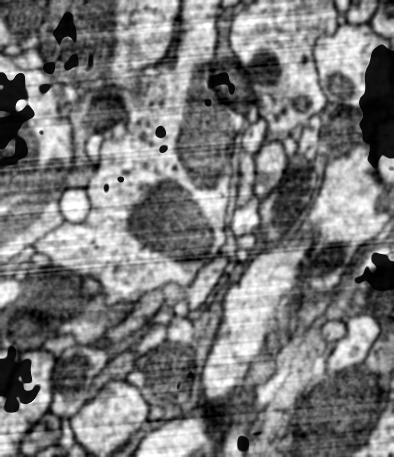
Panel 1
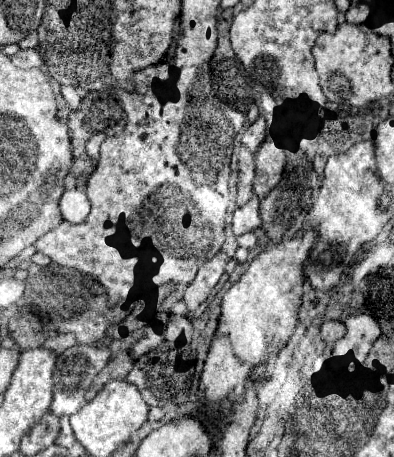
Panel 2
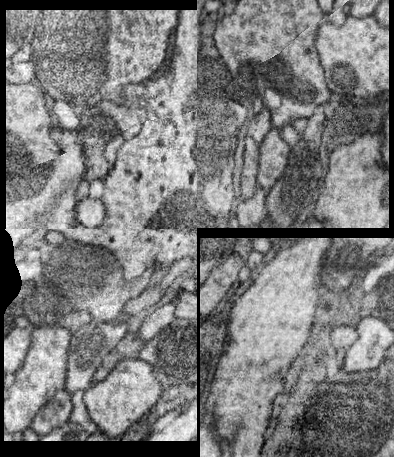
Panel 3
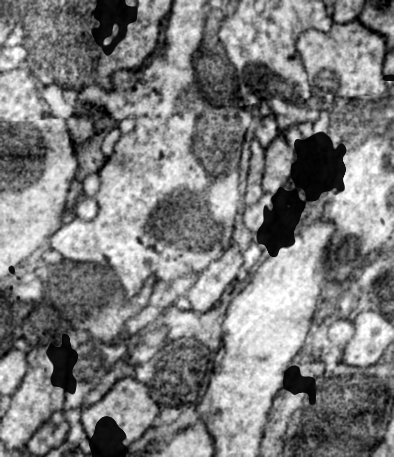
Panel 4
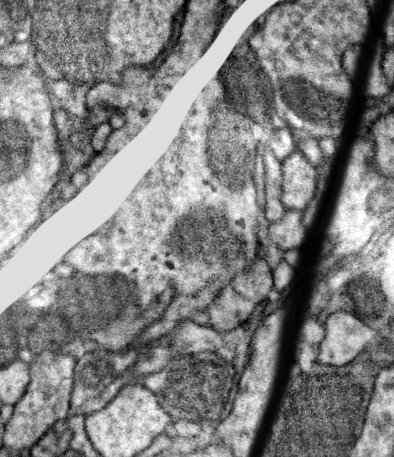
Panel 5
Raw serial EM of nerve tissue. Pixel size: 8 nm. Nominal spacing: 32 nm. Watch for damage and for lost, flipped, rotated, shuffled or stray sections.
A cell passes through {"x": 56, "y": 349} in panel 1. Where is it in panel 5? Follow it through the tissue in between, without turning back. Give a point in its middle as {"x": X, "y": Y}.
{"x": 79, "y": 347}

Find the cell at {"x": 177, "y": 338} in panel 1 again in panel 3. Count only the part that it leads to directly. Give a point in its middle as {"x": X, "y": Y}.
{"x": 189, "y": 306}

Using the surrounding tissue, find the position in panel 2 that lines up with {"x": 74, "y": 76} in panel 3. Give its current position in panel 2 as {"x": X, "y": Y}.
{"x": 78, "y": 61}

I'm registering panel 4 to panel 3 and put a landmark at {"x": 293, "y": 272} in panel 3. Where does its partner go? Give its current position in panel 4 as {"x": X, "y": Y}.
{"x": 291, "y": 267}

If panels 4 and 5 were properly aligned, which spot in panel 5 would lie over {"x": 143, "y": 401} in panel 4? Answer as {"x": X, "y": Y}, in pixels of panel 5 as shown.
{"x": 153, "y": 409}

